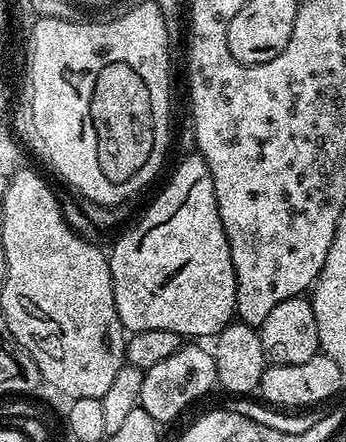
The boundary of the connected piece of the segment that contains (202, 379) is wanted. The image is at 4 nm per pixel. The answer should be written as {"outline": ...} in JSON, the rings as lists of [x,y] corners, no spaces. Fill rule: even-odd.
{"outline":[[[199,343],[180,344],[179,350],[169,359],[161,359],[154,367],[149,367],[143,375],[138,408],[149,411],[153,419],[160,423],[179,417],[198,397],[203,397],[216,388],[215,355],[210,348],[202,349]]]}

